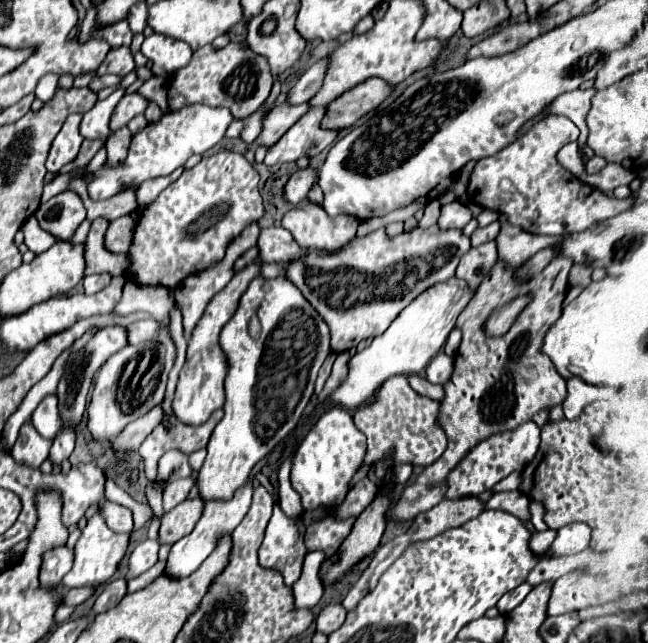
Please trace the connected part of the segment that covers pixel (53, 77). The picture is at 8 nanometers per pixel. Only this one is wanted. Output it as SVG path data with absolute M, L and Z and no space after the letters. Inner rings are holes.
M48 74L42 77L35 89L35 96L43 103L53 99L58 85L59 76L56 74Z

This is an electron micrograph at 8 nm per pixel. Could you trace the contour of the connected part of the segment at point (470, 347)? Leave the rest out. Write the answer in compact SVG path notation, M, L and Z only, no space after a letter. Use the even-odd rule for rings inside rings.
M558 255L550 261L540 273L530 279L518 281L514 277L516 269L506 265L502 259L490 269L490 273L480 283L474 299L458 317L458 327L462 331L460 347L454 355L454 371L450 381L444 385L446 397L440 403L440 425L448 437L448 447L438 461L426 467L414 485L406 487L402 497L396 501L392 515L398 521L410 521L418 513L424 513L442 501L442 491L434 487L434 491L426 491L430 483L442 483L450 473L450 467L478 443L478 439L486 439L498 431L508 431L532 419L536 411L542 407L554 407L566 397L566 381L558 375L548 355L542 353L544 335L562 315L562 301L568 293L568 271L572 267L570 257ZM518 295L532 295L532 303L522 311L516 319L512 331L508 331L502 339L490 339L484 335L482 327L498 307L510 303Z

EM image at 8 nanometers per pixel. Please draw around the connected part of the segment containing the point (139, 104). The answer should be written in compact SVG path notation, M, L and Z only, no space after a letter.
M132 93L132 95L124 95L120 99L120 103L114 107L112 111L112 117L110 117L110 129L112 131L118 131L120 127L124 127L132 117L140 115L146 111L146 105L148 101L144 97L140 97L138 93Z

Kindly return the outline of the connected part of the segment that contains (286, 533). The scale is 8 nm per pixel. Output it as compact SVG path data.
M276 501L274 515L266 527L266 537L258 551L258 561L260 567L278 571L288 587L292 587L302 573L302 561L306 555L302 531L304 525L300 525L298 519L288 519Z

